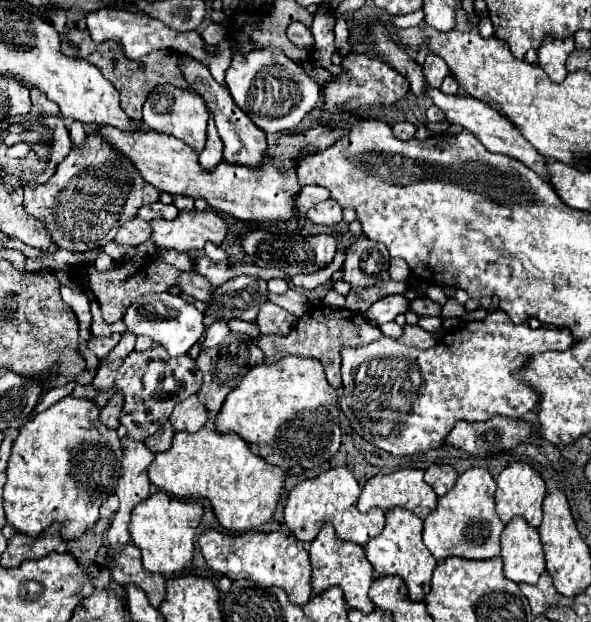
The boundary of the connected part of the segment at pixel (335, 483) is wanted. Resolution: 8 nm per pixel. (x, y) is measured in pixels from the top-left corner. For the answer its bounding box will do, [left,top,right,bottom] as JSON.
[284,467,384,545]

